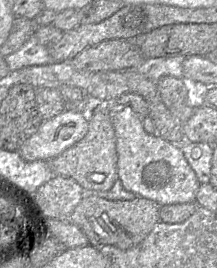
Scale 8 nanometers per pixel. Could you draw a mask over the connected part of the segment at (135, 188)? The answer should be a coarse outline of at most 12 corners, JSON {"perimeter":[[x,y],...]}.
{"perimeter":[[111,106],[125,190],[160,206],[201,184],[178,145]]}

